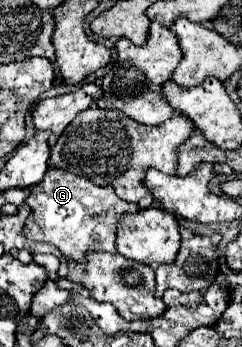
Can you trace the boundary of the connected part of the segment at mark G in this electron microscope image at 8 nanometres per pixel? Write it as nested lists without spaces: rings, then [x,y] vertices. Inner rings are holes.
[[[49,166],[45,178],[37,186],[31,186],[25,202],[31,208],[31,216],[25,220],[23,234],[29,240],[53,244],[63,256],[75,262],[85,262],[87,252],[117,252],[117,218],[121,214],[139,212],[137,204],[121,200],[111,186],[95,186],[91,180],[55,166]]]

